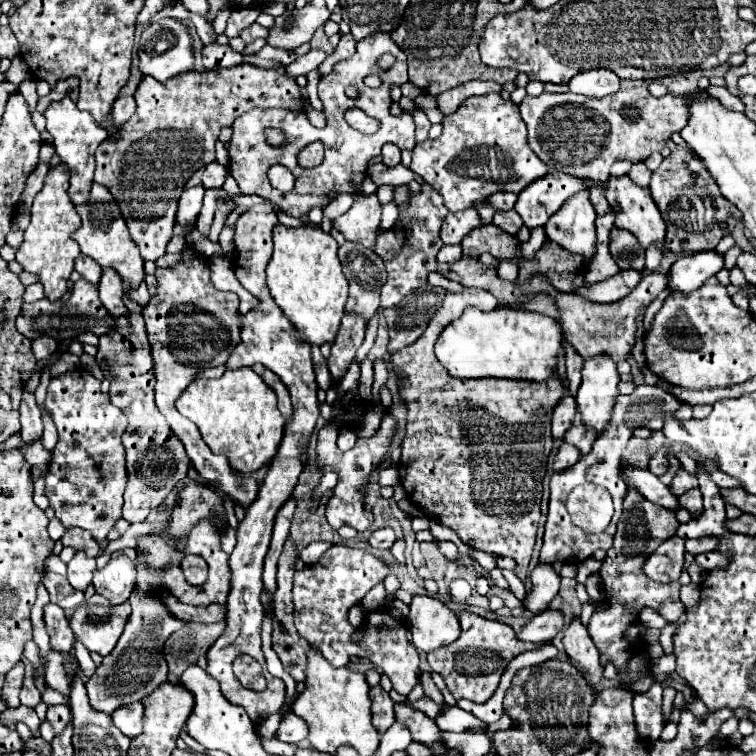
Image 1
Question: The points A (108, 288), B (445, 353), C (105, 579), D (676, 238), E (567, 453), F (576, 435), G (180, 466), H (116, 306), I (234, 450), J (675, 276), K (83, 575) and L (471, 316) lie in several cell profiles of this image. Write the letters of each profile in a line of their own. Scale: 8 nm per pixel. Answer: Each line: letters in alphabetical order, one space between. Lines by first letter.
A H
B L
C
D
E
F
G
I
J
K

